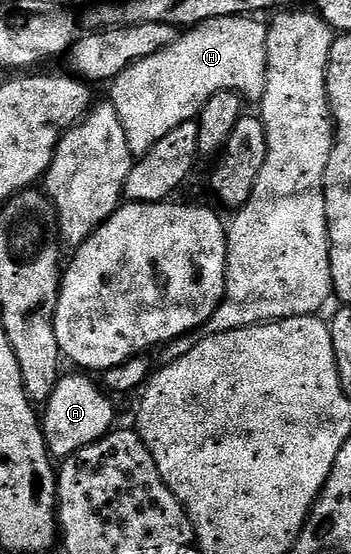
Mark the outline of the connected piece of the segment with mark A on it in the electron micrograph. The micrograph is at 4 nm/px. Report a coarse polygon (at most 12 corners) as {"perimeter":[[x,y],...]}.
{"perimeter":[[63,375],[44,405],[51,457],[65,458],[115,427],[97,379]]}

